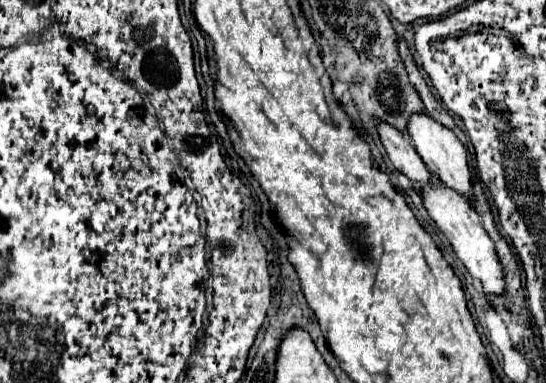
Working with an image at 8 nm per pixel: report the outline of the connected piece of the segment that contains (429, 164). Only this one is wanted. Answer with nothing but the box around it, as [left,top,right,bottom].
[408,115,474,203]

